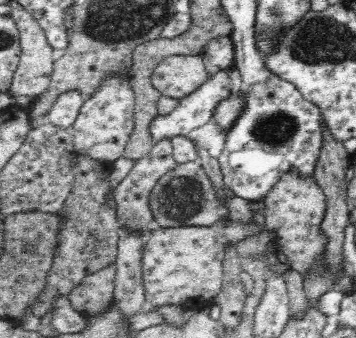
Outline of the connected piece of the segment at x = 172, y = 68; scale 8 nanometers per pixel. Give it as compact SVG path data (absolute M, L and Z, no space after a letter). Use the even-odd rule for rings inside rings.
M171 55L153 69L151 85L161 96L180 100L210 78L201 55Z

